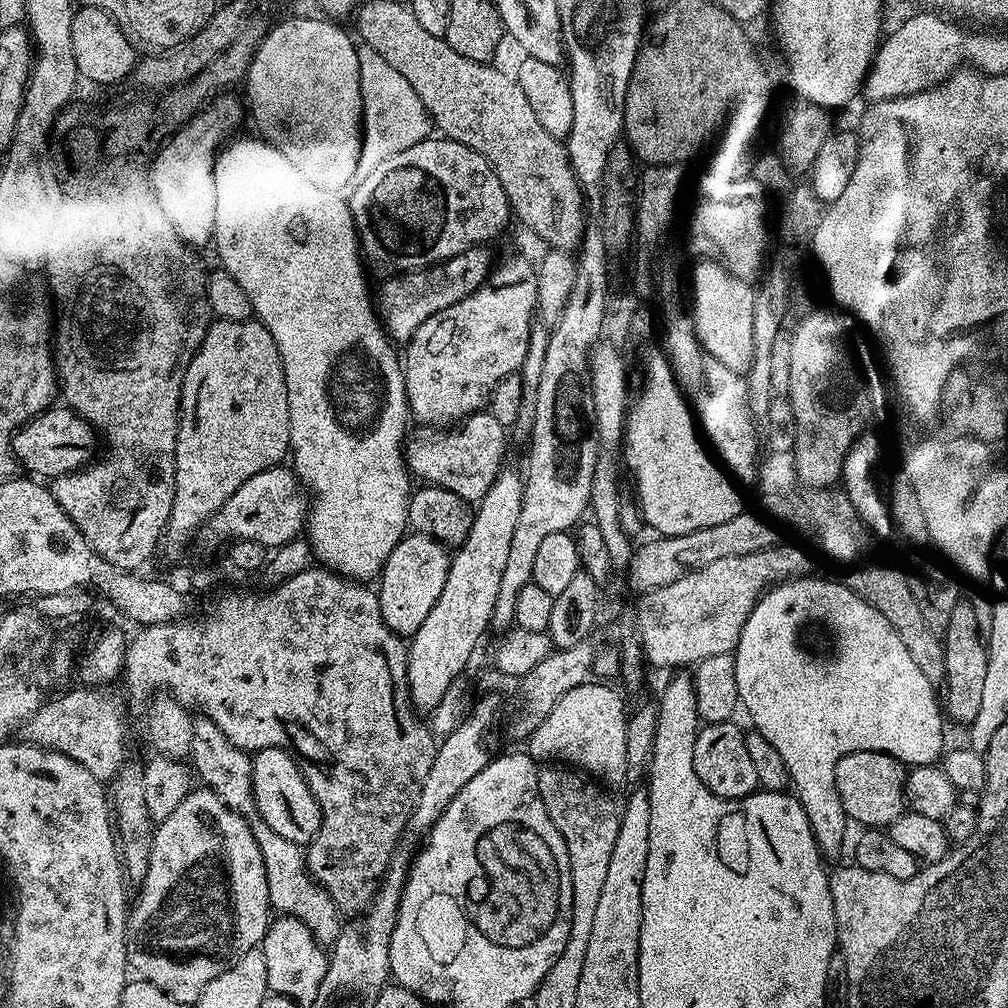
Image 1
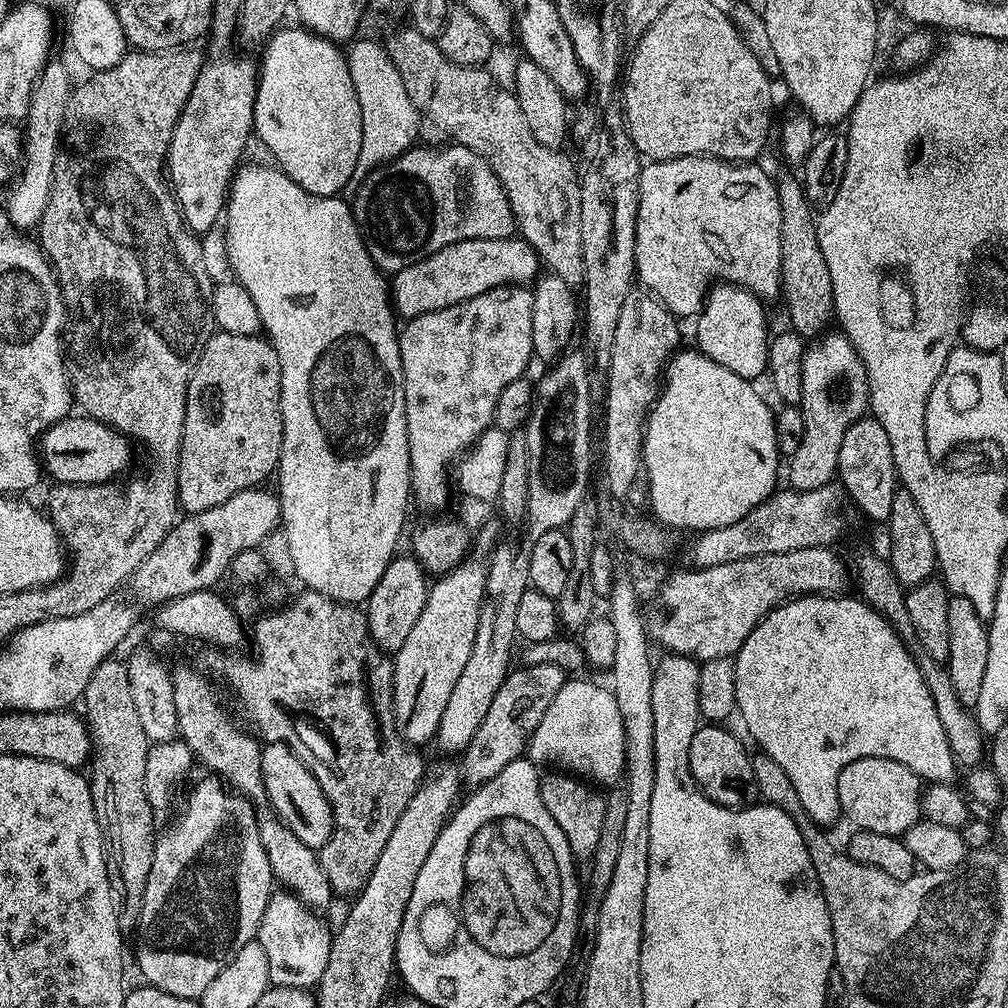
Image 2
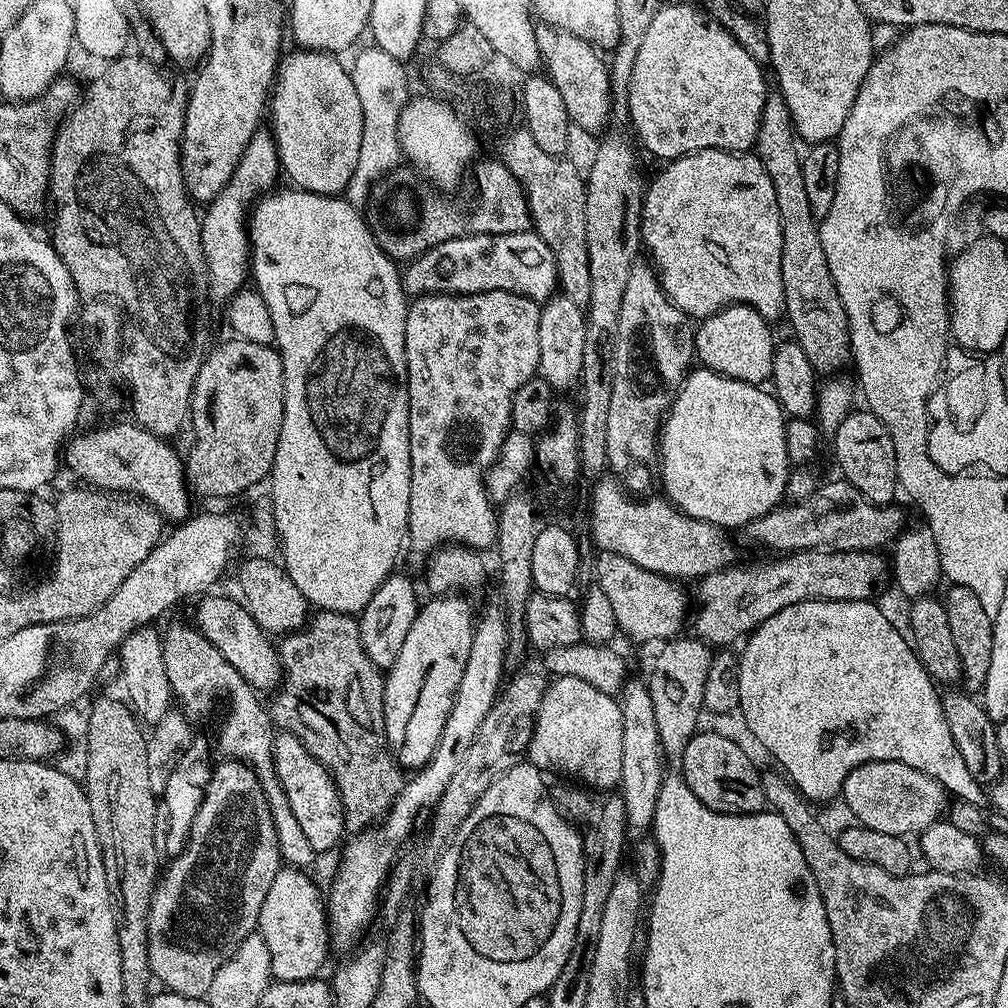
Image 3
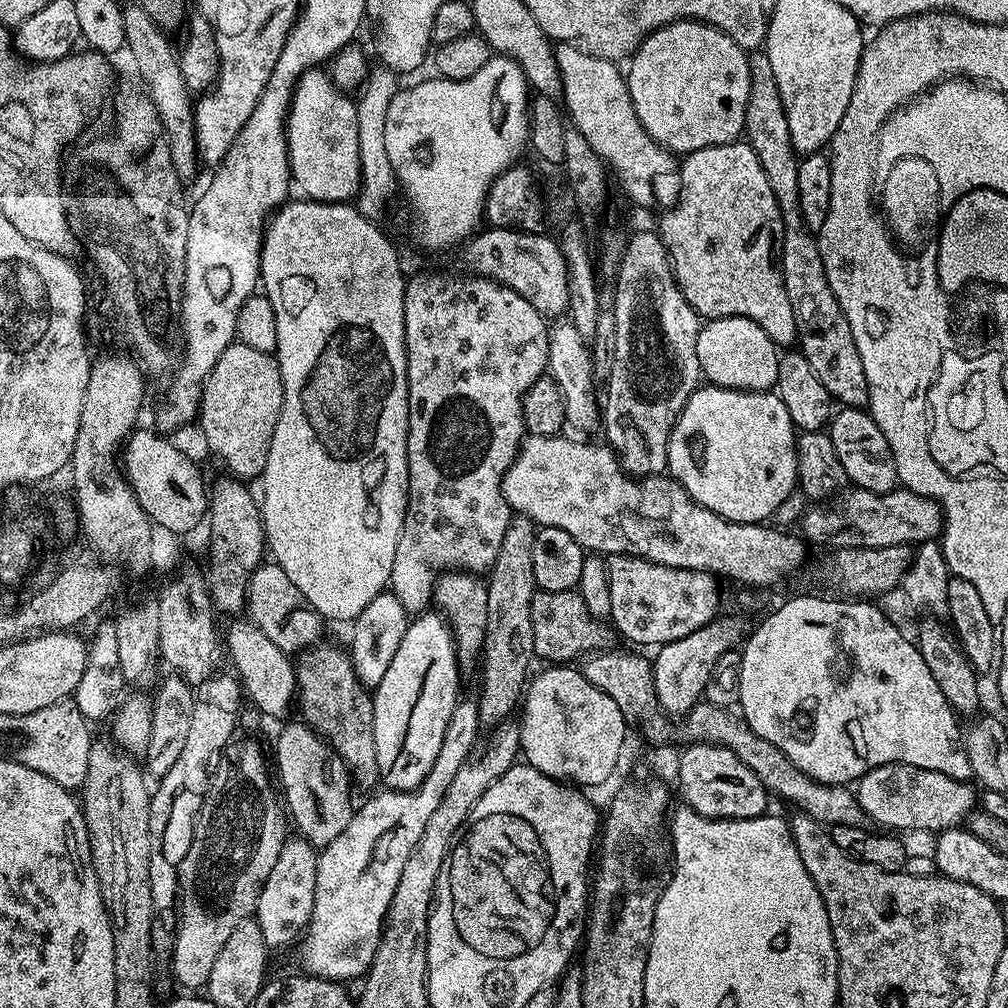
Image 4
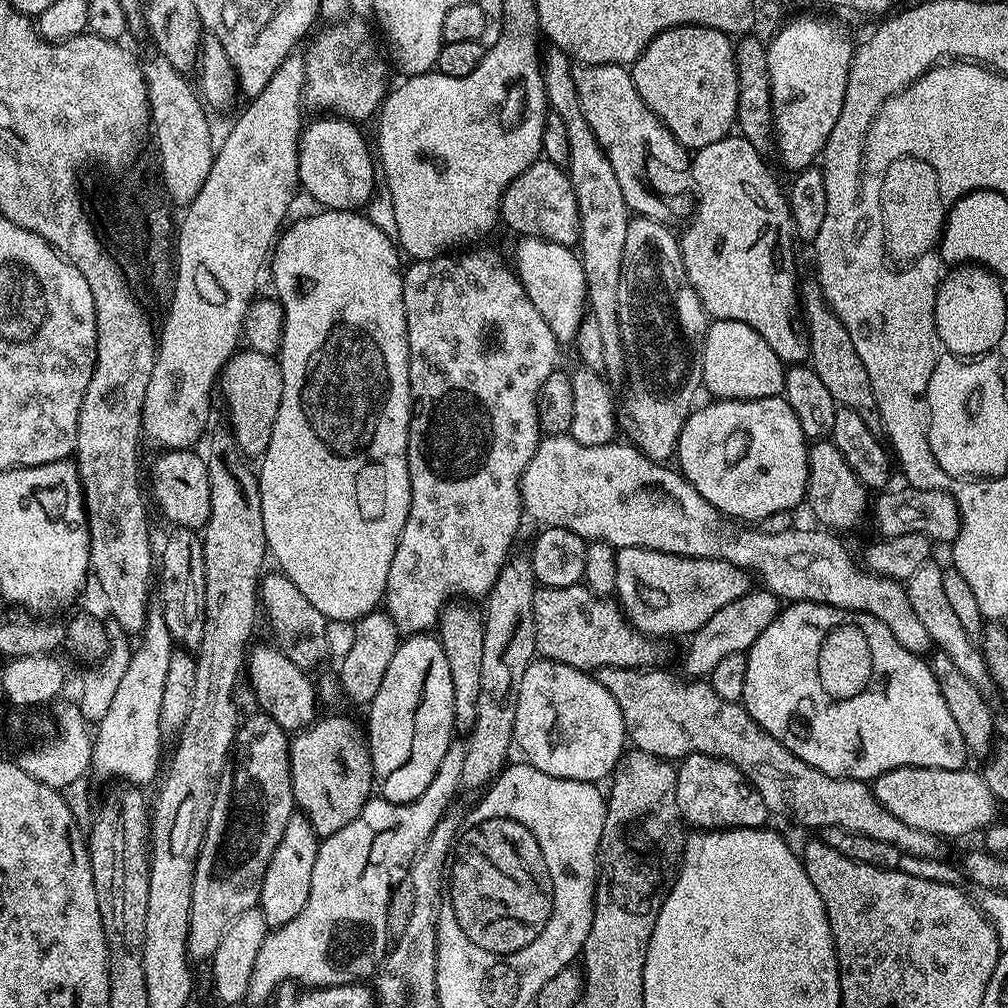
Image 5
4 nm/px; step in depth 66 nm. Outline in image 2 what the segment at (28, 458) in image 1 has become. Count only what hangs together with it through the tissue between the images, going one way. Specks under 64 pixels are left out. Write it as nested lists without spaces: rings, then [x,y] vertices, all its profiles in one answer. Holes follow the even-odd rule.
[[[69,414],[64,419],[45,430],[38,440],[38,455],[42,461],[42,468],[48,472],[57,484],[106,484],[123,477],[128,467],[132,464],[132,448],[127,436],[109,428],[107,424],[93,420],[83,414]]]

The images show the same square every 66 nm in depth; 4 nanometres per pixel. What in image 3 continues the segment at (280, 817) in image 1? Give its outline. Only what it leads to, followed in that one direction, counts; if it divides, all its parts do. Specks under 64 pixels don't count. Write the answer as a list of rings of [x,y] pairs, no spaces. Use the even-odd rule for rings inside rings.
[[[281,731],[273,739],[272,754],[278,772],[278,782],[286,792],[288,805],[294,818],[298,820],[298,826],[302,826],[302,834],[306,834],[306,839],[317,854],[330,851],[336,843],[341,843],[340,835],[345,835],[346,832],[344,807],[340,802],[340,791],[332,781],[332,775],[320,761],[308,753],[303,742],[289,732]]]

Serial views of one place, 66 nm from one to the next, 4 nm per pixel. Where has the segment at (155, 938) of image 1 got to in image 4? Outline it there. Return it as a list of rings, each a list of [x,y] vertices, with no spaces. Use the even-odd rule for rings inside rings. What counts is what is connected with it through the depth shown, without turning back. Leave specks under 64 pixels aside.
[[[233,739],[231,744],[224,747],[220,764],[212,776],[208,796],[204,799],[200,815],[196,817],[190,850],[186,850],[186,858],[182,858],[180,863],[178,919],[174,924],[170,951],[172,976],[184,990],[200,990],[207,985],[214,958],[218,958],[218,954],[226,946],[230,934],[234,934],[241,922],[255,913],[260,891],[264,889],[266,878],[270,878],[270,870],[274,870],[274,862],[278,862],[278,854],[286,839],[286,812],[278,799],[269,765],[268,768],[264,765],[264,752],[258,745],[240,739]]]

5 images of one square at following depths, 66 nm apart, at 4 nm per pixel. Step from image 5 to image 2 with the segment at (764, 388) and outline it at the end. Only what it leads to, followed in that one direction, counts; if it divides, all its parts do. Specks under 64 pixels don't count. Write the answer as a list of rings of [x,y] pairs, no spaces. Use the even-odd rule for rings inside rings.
[[[723,282],[717,283],[715,287],[709,291],[708,299],[704,301],[703,309],[695,321],[696,324],[696,344],[695,347],[703,352],[705,356],[709,356],[714,362],[718,362],[718,366],[726,366],[726,370],[734,370],[734,374],[738,374],[744,380],[753,382],[759,381],[759,376],[762,377],[768,371],[768,345],[770,343],[770,331],[768,332],[768,320],[764,317],[765,305],[762,303],[760,297],[755,296],[752,292],[747,292],[746,289],[738,287],[737,284],[725,284]]]

